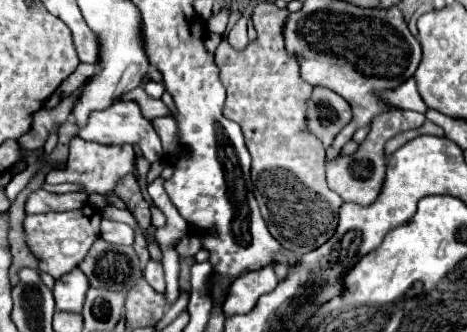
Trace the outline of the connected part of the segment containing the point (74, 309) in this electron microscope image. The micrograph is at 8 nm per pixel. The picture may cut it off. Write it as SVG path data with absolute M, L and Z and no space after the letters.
M73 269L59 281L55 281L53 295L59 311L67 313L81 313L81 305L85 303L85 293L89 289L87 277L81 273L81 269Z

